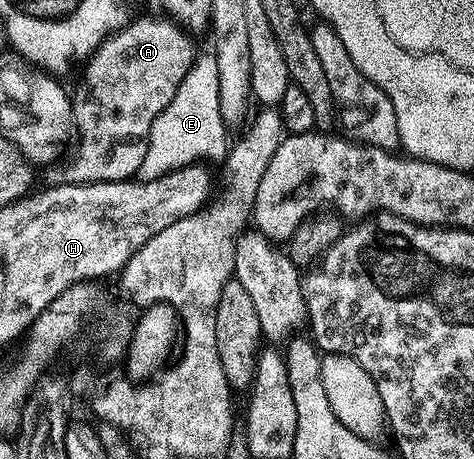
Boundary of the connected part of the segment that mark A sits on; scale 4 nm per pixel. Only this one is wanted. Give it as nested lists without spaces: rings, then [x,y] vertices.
[[[143,17],[135,18],[126,27],[121,27],[119,31],[114,32],[113,35],[109,35],[108,38],[94,50],[94,54],[85,60],[84,68],[86,67],[86,72],[83,73],[82,80],[78,83],[78,88],[72,91],[76,143],[79,143],[78,159],[65,164],[66,179],[83,179],[85,183],[125,183],[133,180],[135,176],[137,176],[140,163],[144,159],[145,151],[148,149],[149,129],[153,123],[153,119],[170,103],[173,95],[177,91],[177,87],[181,85],[186,73],[195,63],[196,50],[194,51],[194,43],[190,40],[193,38],[191,38],[183,28],[166,17],[161,17],[162,19],[142,18]]]

